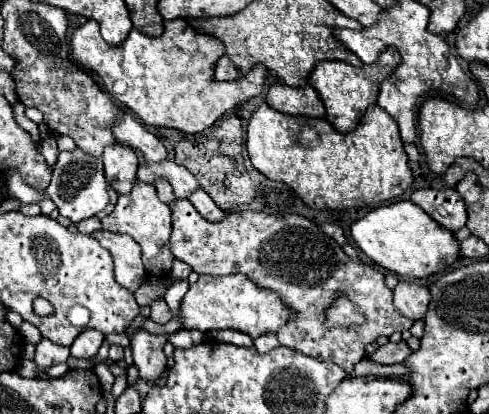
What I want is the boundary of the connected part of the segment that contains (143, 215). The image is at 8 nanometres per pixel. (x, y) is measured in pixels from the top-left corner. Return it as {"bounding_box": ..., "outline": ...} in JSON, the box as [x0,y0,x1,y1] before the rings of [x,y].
{"bounding_box":[101,180,173,278],"outline":[[[137,180],[133,184],[131,194],[127,196],[119,196],[115,210],[101,218],[101,228],[109,230],[109,232],[117,232],[117,234],[129,234],[139,246],[141,246],[141,256],[143,256],[143,264],[145,264],[145,272],[149,276],[155,278],[167,278],[171,272],[171,264],[173,264],[173,254],[169,250],[169,234],[171,234],[171,210],[167,204],[163,204],[157,198],[157,192],[153,188],[153,184],[145,184],[141,180]]]}

